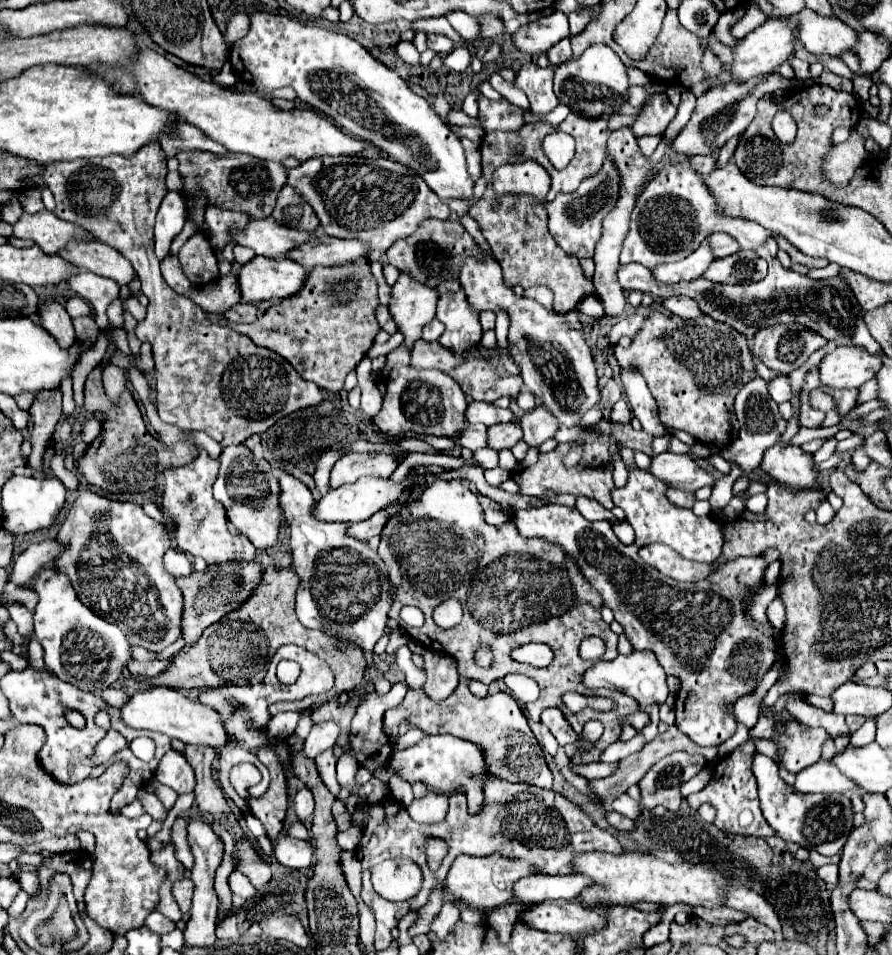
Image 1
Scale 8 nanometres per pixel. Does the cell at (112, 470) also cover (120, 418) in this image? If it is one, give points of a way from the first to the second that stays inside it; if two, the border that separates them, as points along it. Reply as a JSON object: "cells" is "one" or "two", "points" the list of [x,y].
{"cells":"one","points":[[116,444]]}

